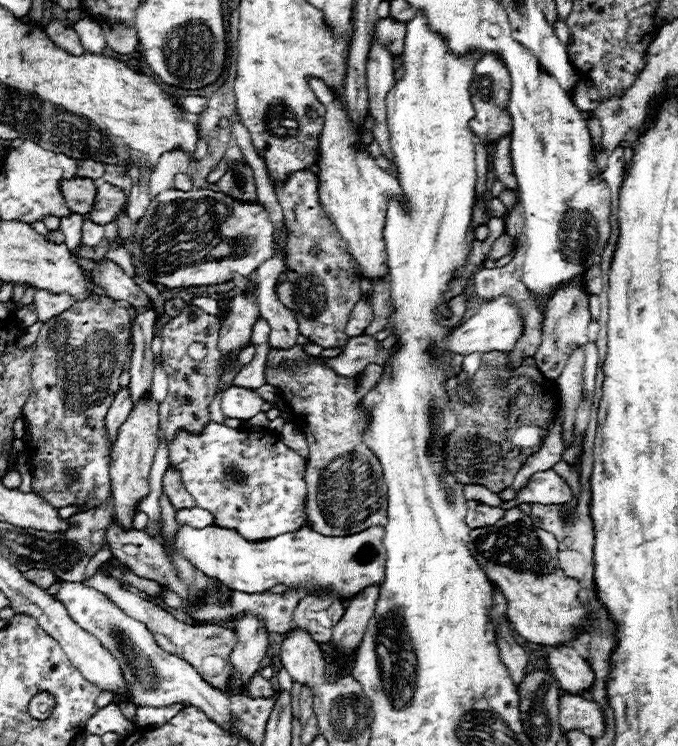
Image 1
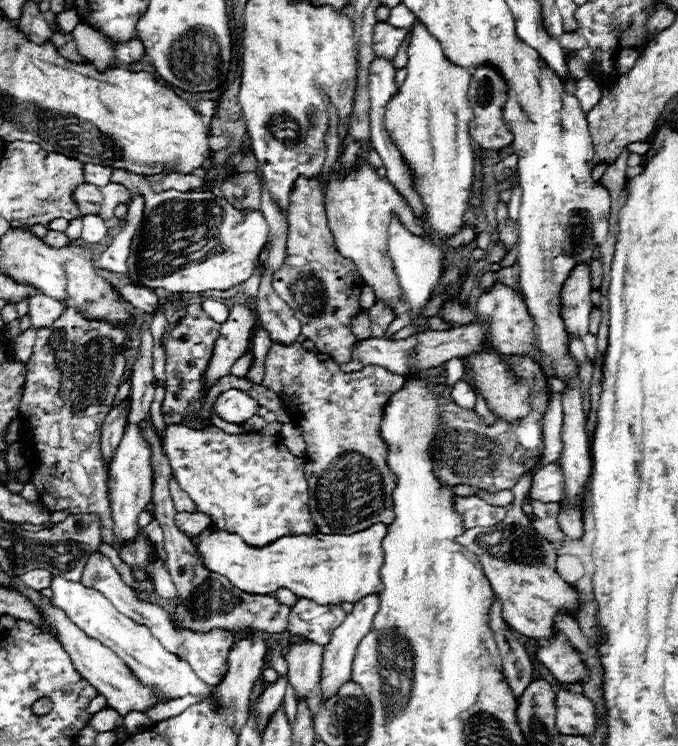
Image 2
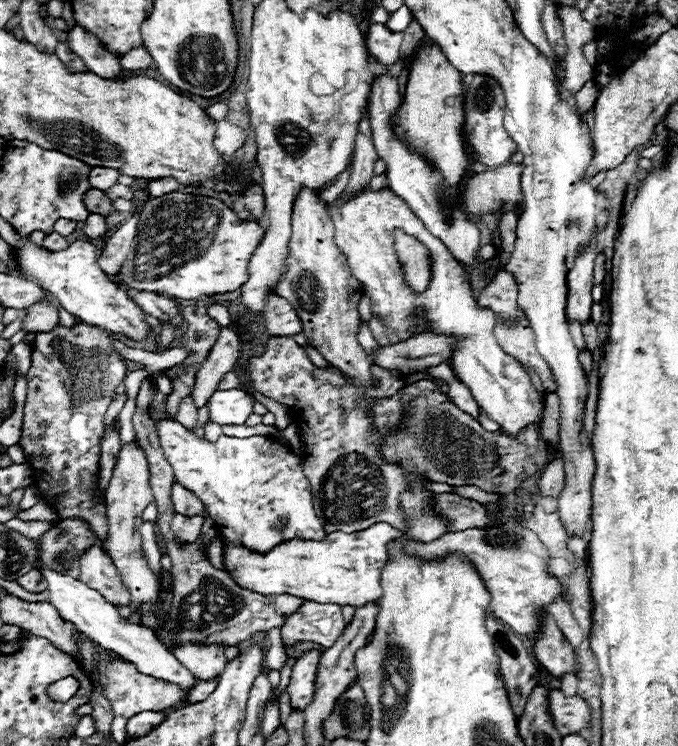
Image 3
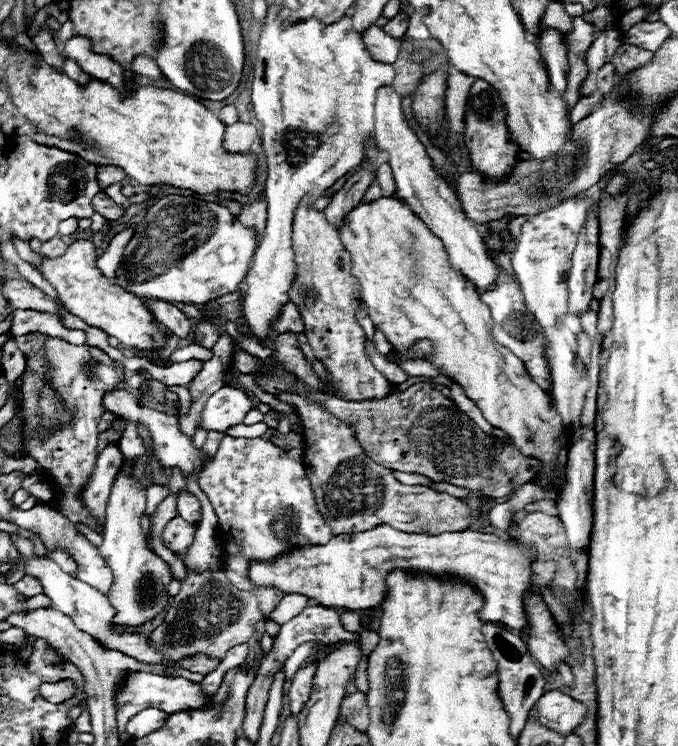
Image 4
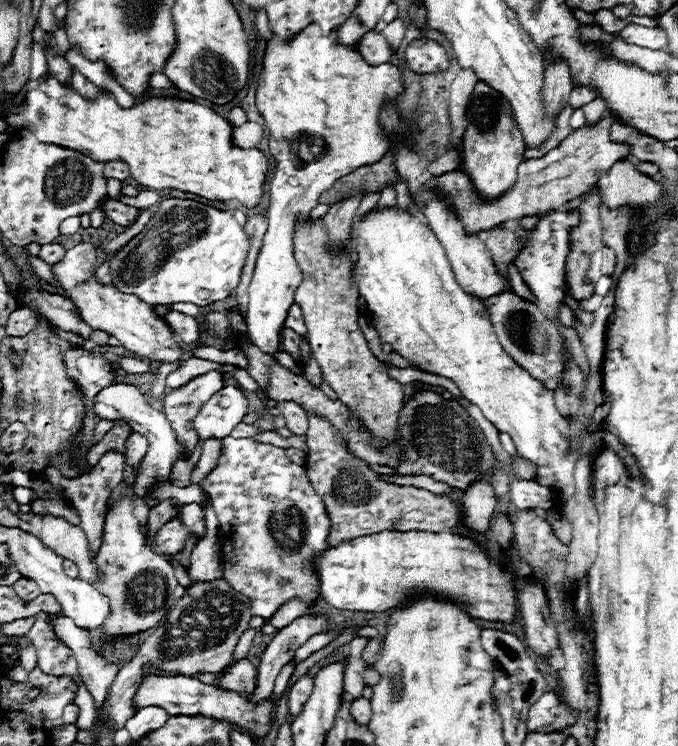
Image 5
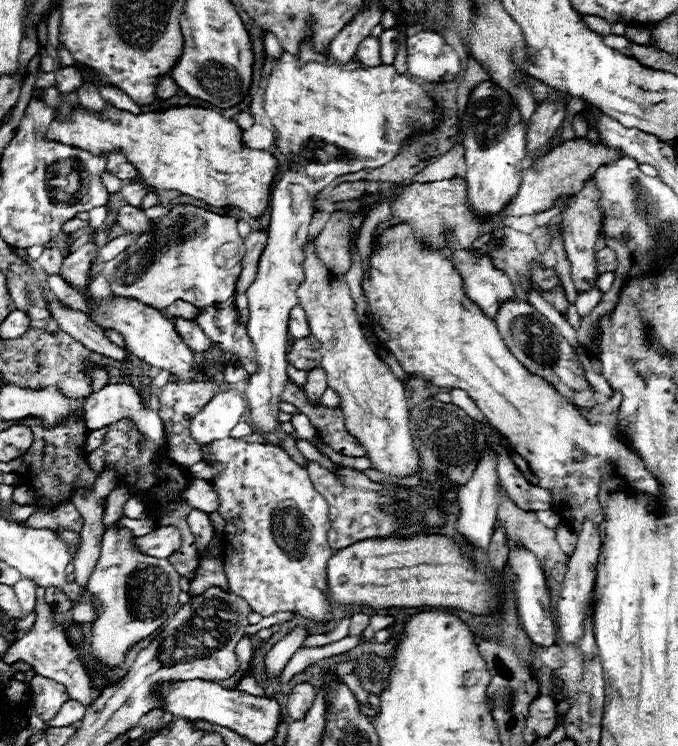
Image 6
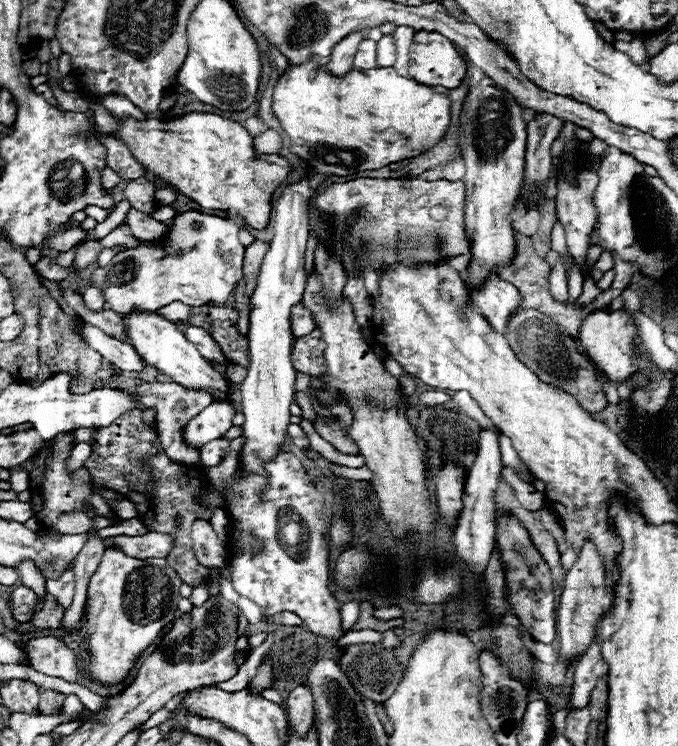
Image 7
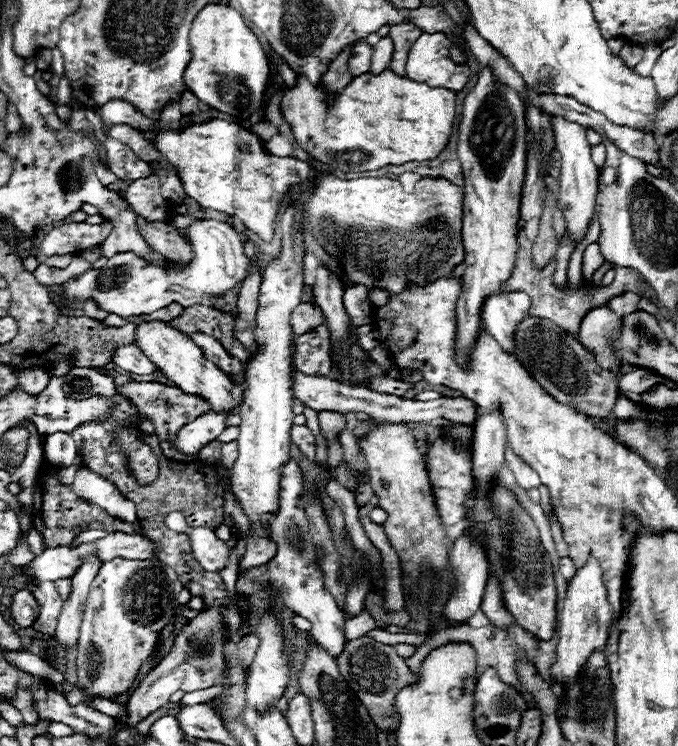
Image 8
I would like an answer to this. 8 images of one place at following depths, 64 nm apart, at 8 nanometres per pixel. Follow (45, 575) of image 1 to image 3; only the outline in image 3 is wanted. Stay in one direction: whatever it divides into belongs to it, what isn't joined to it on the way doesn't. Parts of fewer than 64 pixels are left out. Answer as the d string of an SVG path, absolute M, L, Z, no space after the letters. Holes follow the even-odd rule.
M30 570L28 574L20 576L18 584L24 590L28 590L28 592L42 592L42 590L46 590L46 580L44 580L44 576L42 576L40 570Z

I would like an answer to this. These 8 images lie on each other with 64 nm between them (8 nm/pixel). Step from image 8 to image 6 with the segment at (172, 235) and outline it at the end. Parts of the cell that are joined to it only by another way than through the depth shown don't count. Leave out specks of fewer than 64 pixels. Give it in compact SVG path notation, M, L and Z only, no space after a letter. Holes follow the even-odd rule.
M128 204L116 210L116 224L128 232L136 232L138 236L152 228L152 222L144 216L144 210L128 206Z

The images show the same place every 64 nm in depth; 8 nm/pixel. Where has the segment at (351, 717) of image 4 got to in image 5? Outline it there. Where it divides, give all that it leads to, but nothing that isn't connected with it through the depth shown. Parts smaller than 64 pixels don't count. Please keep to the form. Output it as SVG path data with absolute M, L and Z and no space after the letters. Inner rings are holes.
M356 698L352 700L352 718L358 722L358 724L368 724L370 722L370 716L372 716L372 710L370 710L370 702L366 698Z

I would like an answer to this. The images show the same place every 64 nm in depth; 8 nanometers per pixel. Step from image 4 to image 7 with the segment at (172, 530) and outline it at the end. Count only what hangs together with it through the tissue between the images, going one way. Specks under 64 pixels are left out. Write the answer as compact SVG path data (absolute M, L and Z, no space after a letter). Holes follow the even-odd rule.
M148 532L144 536L114 536L106 538L104 544L118 544L126 554L136 558L166 558L168 552L174 546L174 540L170 534L162 532Z

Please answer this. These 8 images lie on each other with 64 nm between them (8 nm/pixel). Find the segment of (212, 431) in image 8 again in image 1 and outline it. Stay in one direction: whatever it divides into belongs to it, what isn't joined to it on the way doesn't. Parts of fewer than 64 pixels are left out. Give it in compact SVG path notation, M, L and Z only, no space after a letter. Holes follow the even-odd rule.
M232 386L226 392L222 392L222 412L230 418L248 420L260 412L262 404L264 400L254 390Z

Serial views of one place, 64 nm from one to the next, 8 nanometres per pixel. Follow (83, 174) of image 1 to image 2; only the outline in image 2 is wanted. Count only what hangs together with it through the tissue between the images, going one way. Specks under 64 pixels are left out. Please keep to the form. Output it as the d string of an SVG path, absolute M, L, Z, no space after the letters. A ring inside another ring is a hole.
M84 164L84 180L102 188L110 182L110 168L100 164Z

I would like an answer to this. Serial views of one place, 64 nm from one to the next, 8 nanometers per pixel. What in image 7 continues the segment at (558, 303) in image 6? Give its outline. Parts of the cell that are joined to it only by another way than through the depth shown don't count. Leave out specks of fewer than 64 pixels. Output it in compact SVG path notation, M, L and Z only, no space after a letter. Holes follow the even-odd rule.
M558 260L558 264L550 272L550 292L552 292L552 298L558 302L568 300L568 284L566 284L566 272L564 272L562 260Z

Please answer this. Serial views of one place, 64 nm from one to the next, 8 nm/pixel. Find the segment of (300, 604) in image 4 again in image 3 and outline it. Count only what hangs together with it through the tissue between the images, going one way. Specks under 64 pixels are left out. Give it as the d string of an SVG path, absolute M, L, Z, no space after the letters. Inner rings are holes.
M278 594L278 596L274 598L276 612L286 614L286 616L290 616L292 612L296 612L296 608L300 608L300 604L302 604L302 602L304 602L302 598L292 596L292 594Z

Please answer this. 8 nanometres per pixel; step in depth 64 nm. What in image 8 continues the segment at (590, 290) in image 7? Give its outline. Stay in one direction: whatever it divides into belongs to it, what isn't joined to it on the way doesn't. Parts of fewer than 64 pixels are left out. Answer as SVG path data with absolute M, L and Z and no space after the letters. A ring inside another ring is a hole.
M596 242L588 244L584 250L584 258L582 258L582 272L584 272L586 282L592 280L592 274L602 266L602 262L604 262L604 256L600 252L600 246Z

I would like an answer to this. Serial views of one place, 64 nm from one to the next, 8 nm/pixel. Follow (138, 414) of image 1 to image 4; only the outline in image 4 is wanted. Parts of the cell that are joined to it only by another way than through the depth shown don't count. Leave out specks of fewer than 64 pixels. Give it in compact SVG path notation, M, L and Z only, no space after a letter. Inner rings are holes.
M146 456L136 458L134 466L124 458L120 472L110 490L108 506L106 506L106 530L104 540L98 546L100 556L104 556L106 564L112 568L114 584L110 588L110 604L116 608L116 624L122 628L136 628L142 622L150 620L158 612L168 608L168 582L170 582L170 568L162 558L150 552L146 546L146 536L140 528L140 516L146 506L146 488L142 488L144 480L144 464Z

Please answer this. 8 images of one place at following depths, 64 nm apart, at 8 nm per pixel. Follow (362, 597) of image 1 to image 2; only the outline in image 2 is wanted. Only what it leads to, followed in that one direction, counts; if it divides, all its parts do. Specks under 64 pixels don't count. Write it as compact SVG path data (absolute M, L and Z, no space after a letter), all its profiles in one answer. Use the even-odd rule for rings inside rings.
M368 594L362 600L358 600L352 608L352 612L344 618L344 622L334 630L330 642L324 646L324 656L322 656L322 678L320 678L320 686L322 686L322 696L328 698L332 694L336 694L336 690L348 682L352 678L352 660L356 656L356 648L360 644L360 640L370 632L372 626L372 618L378 612L378 604L380 604L380 596L378 594Z

